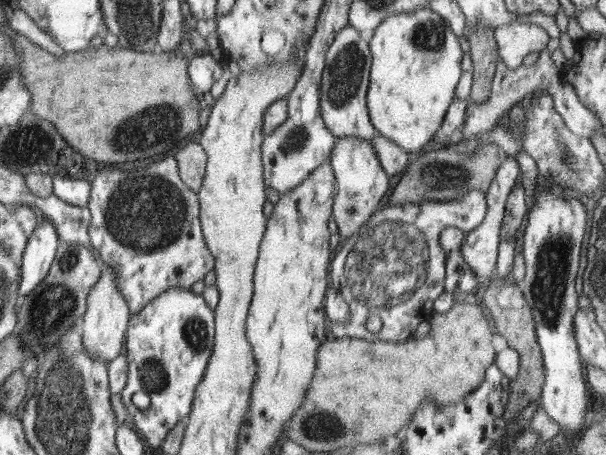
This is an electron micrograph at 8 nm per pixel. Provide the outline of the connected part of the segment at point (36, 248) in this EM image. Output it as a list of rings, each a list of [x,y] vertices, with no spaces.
[[[44,216],[42,225],[34,229],[24,253],[22,282],[20,282],[22,296],[34,292],[38,284],[46,278],[54,258],[57,257],[60,241],[54,223],[50,221],[50,217]]]

